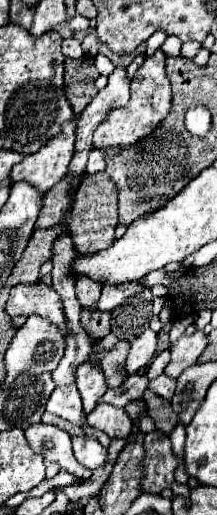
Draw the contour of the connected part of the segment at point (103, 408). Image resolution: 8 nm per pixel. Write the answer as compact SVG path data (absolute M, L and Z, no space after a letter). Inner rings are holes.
M98 403L96 409L86 417L86 421L90 427L104 431L110 439L114 439L114 437L126 439L134 425L124 409L118 409L108 403Z

